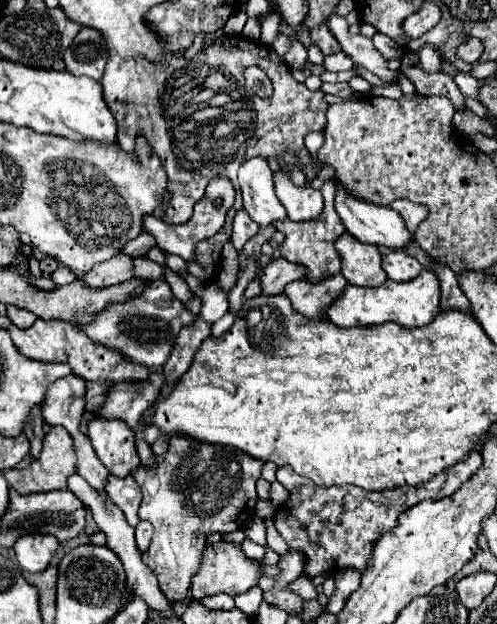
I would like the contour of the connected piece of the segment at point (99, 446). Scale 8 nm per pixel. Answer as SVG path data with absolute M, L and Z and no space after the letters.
M89 420L89 440L103 466L117 478L129 476L139 466L135 432L121 420Z

